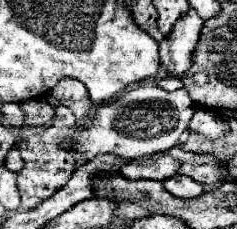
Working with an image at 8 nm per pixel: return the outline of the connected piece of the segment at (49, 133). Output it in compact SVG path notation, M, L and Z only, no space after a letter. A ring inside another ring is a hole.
M59 104L55 106L53 124L45 128L41 134L31 136L19 144L19 152L21 152L25 166L17 174L17 186L21 194L21 206L25 210L35 210L43 200L51 198L55 192L59 192L69 182L75 170L75 152L71 148L65 148L65 144L69 142L71 128L75 128L75 116L67 106Z

